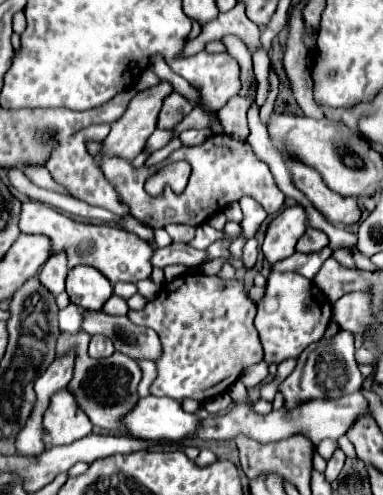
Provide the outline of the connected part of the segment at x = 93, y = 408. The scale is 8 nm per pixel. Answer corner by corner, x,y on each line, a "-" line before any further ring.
78,332
78,334
60,334
60,342
58,342
58,356
64,354
66,350
70,350
72,346
76,346
78,350
78,358
74,364
74,378
70,380
70,390
74,392
80,408
88,414
90,422
102,430
108,432
124,432
122,428
122,418
134,410
134,406
138,404
140,396
138,396
138,384
142,380
142,370
138,366
136,360
114,352
114,356
110,358
102,358
102,360
92,360
86,354
88,348
88,334
86,332

